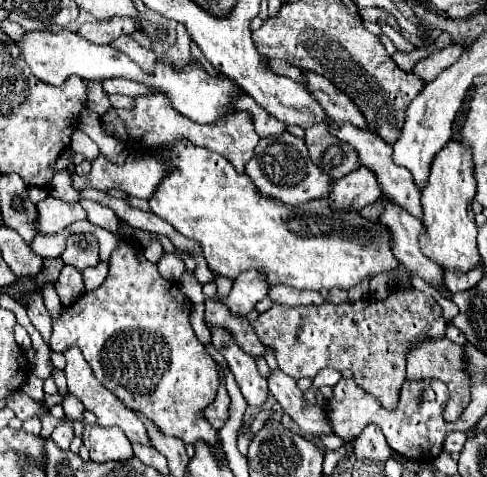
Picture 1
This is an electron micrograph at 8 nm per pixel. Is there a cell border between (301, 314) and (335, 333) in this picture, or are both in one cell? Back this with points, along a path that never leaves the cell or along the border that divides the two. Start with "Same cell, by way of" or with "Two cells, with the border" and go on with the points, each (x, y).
Same cell, by way of (319, 321)

